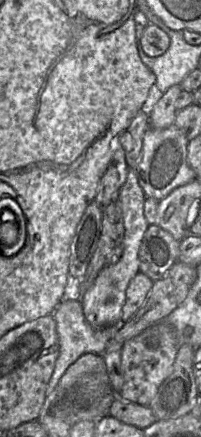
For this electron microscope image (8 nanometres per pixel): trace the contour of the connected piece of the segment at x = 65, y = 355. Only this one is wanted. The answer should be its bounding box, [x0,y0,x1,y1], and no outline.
[46,298,118,407]

